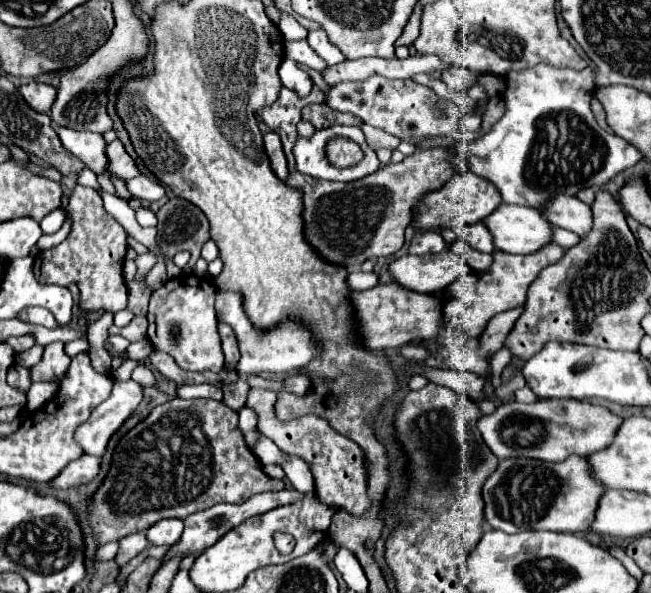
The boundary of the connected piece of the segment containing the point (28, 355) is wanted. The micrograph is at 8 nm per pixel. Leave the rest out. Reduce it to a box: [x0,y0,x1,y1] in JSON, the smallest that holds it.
[16,345,44,369]

